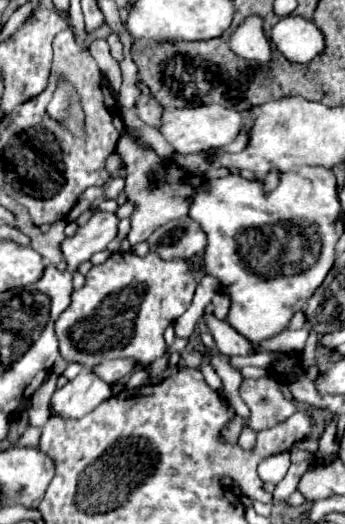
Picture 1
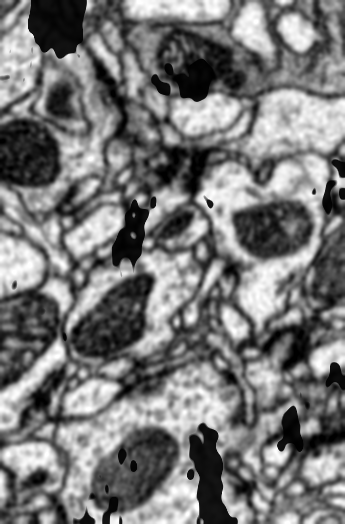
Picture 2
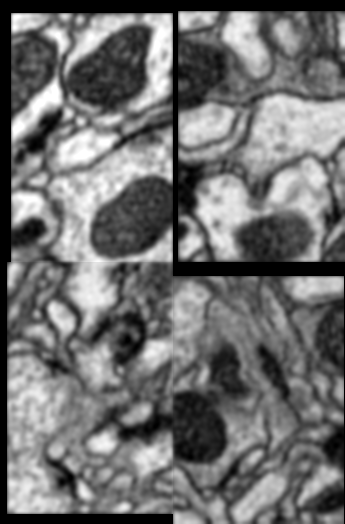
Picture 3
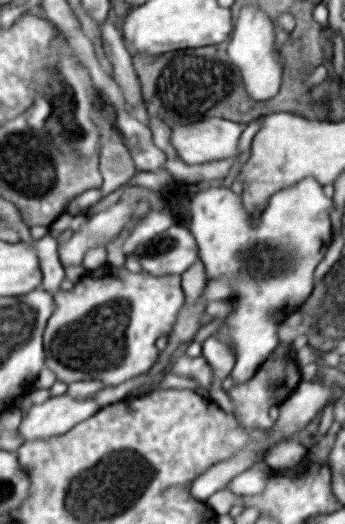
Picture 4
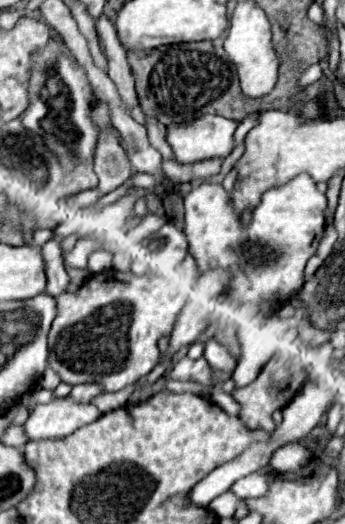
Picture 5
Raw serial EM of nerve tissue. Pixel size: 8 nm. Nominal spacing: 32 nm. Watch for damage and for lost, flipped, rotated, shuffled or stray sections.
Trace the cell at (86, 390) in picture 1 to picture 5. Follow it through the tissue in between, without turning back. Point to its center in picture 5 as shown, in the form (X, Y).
(46, 422)

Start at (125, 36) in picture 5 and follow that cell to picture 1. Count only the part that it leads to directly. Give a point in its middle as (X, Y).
(172, 13)

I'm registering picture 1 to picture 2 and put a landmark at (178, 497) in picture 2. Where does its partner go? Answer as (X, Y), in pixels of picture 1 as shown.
(162, 503)

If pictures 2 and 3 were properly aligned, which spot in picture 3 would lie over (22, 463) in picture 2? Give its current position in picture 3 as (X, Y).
(16, 215)

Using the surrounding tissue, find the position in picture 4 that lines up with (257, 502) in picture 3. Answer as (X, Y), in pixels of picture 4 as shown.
(86, 244)

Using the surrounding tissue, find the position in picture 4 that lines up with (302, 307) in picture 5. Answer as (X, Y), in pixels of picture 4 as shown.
(311, 314)

